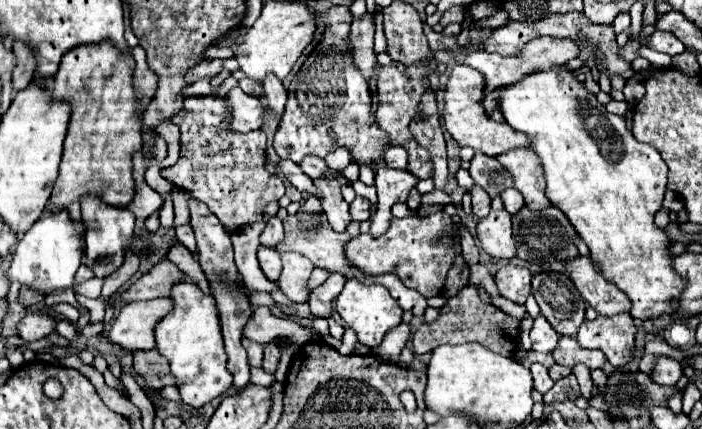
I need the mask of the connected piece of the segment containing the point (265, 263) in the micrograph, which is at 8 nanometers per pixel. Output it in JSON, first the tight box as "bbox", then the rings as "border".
{"bbox":[257,246,281,282],"border":[[[259,246],[257,258],[259,258],[259,264],[261,264],[263,274],[265,274],[271,282],[277,282],[277,280],[279,280],[279,274],[281,274],[281,258],[279,258],[279,252],[277,252],[275,248]]]}

